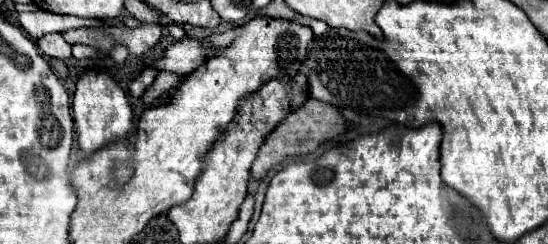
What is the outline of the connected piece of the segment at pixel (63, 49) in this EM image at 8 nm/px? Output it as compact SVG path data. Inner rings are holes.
M46 34L42 36L38 42L38 48L50 56L50 58L58 58L58 60L66 60L72 56L72 46L60 36L60 34Z

